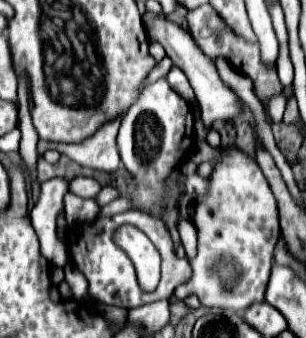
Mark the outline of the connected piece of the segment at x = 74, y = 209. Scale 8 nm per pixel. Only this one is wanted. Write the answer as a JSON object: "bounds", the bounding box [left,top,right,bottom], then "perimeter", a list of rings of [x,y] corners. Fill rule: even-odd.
{"bounds":[64,192,100,224],"perimeter":[[[68,192],[64,196],[64,210],[68,224],[76,224],[76,222],[92,222],[92,218],[98,216],[100,206],[96,200],[86,200]]]}

